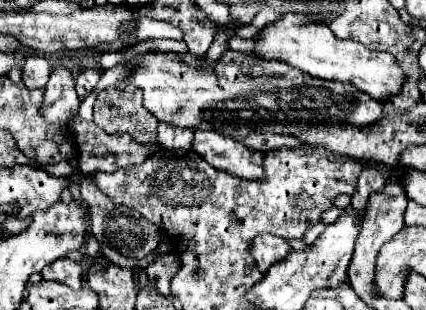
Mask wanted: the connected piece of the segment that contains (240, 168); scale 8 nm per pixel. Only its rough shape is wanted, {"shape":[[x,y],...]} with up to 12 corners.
{"shape":[[194,131],[192,149],[242,179],[262,177],[262,151],[216,131]]}

